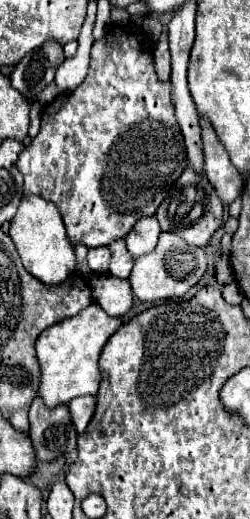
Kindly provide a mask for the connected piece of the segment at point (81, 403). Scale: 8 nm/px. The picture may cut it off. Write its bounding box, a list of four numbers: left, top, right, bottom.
[68,396,96,434]

